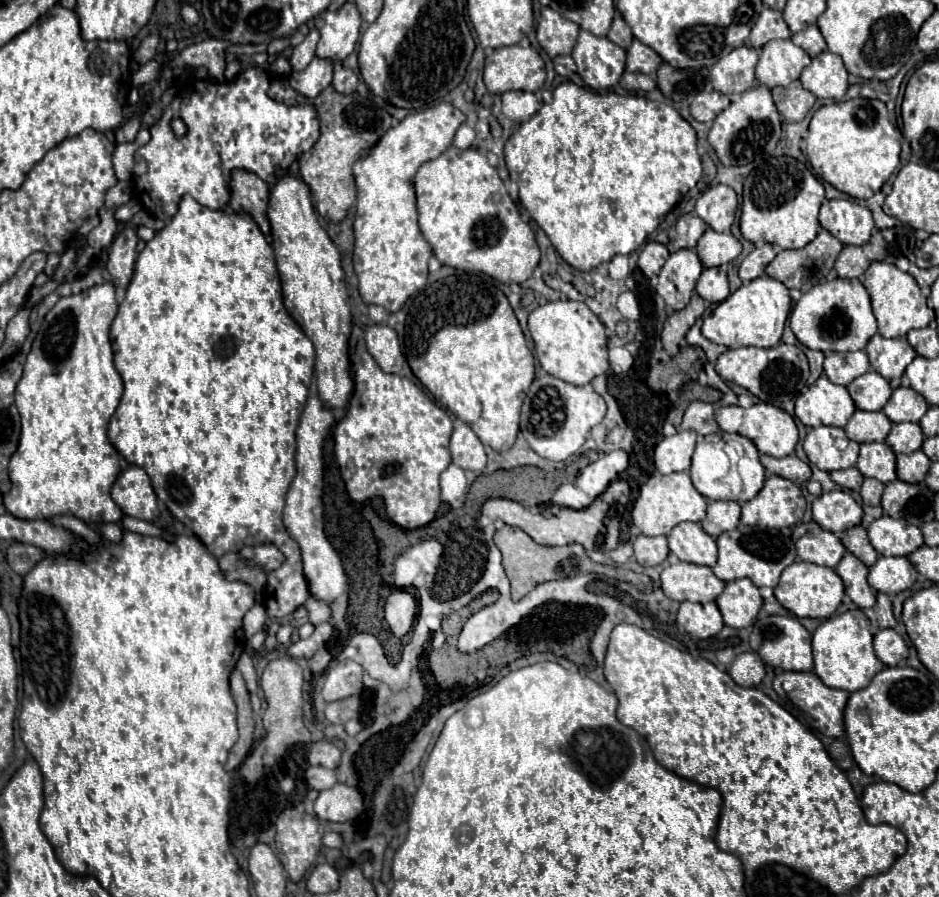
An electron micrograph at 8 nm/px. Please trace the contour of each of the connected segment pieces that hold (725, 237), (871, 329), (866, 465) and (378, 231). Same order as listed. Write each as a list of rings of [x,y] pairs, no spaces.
[[[706,229],[696,245],[696,253],[704,267],[720,267],[736,259],[742,251],[740,241],[732,233],[716,233]]]
[[[832,279],[814,285],[806,291],[794,305],[790,315],[790,329],[796,339],[808,347],[822,353],[834,351],[858,351],[864,349],[872,335],[876,335],[876,317],[870,307],[870,295],[858,279]]]
[[[862,443],[858,461],[856,469],[864,477],[874,477],[882,483],[896,479],[896,455],[886,443]]]
[[[450,103],[412,113],[396,127],[388,129],[370,153],[354,163],[358,189],[354,271],[360,279],[358,291],[366,305],[380,305],[386,313],[396,313],[412,293],[426,285],[432,247],[418,229],[414,175],[424,161],[438,157],[452,145],[452,137],[464,119],[466,115]]]

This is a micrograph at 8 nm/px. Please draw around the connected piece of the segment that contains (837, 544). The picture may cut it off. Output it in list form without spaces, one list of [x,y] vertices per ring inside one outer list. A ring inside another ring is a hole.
[[[814,521],[800,523],[792,531],[792,541],[794,541],[796,553],[802,561],[832,567],[832,569],[838,565],[838,561],[846,553],[838,535],[824,531]]]

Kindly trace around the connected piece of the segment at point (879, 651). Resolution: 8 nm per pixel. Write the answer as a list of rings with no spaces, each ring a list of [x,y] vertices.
[[[880,629],[874,635],[874,653],[884,665],[894,667],[908,657],[908,647],[894,629]]]

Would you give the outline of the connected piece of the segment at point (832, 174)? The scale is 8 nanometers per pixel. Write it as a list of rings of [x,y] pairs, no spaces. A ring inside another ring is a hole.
[[[856,97],[842,103],[822,105],[810,121],[808,161],[826,183],[856,199],[868,199],[888,181],[898,167],[902,133],[888,119],[880,99]]]

